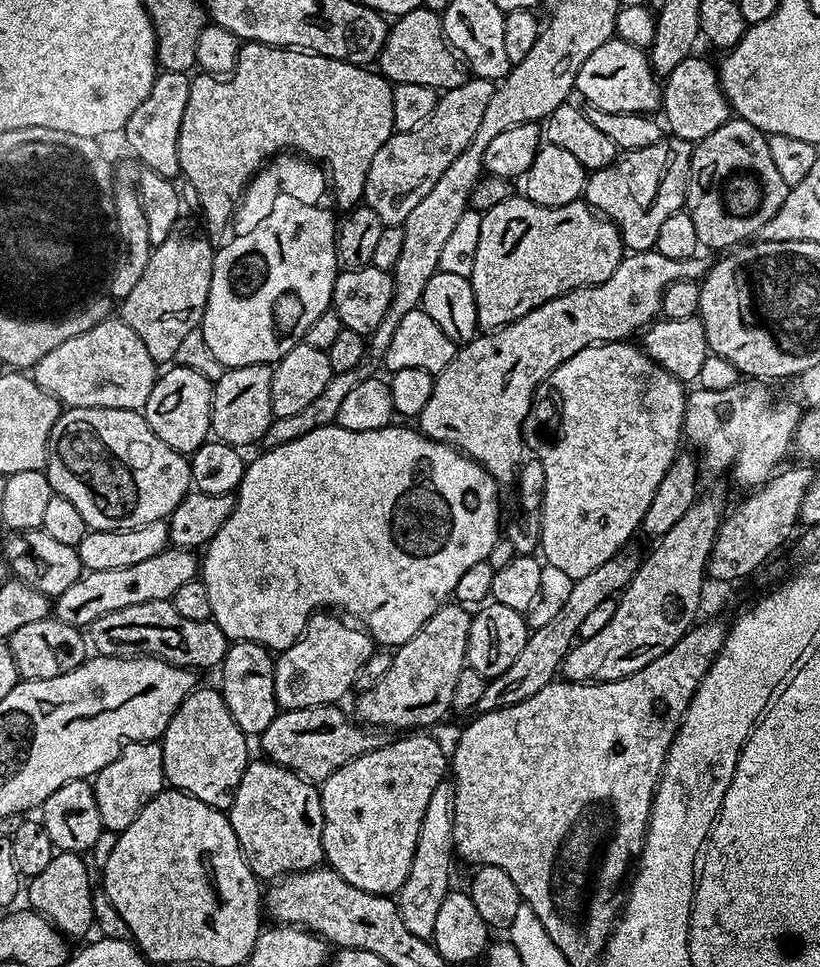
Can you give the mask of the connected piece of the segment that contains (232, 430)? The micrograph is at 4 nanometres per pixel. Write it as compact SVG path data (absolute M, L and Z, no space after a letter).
M267 364L225 370L222 378L215 381L212 390L211 435L223 444L230 444L241 450L247 449L247 444L259 445L274 419L270 406L271 381L272 368Z

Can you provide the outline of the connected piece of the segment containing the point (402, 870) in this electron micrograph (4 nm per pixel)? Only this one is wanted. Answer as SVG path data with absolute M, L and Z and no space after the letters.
M404 734L401 735L404 736L401 740L396 740L393 744L385 742L380 748L362 753L346 762L319 785L324 815L324 860L350 886L356 886L370 894L391 897L406 882L426 806L450 768L449 757L440 749L439 742L424 735L428 734Z

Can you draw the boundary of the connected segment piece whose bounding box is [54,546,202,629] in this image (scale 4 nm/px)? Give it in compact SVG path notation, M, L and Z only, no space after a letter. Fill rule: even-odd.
M169 546L162 549L154 558L145 558L135 566L122 566L115 570L85 571L54 600L54 616L72 627L83 629L90 626L102 614L114 610L126 610L126 606L138 606L138 602L171 600L172 596L185 582L197 579L202 564L197 553L191 548Z

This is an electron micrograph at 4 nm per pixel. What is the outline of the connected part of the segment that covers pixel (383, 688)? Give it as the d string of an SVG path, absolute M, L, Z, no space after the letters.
M455 602L442 605L430 622L426 622L426 626L414 634L414 638L395 649L390 670L386 670L378 686L355 697L355 719L361 725L379 730L424 730L427 724L449 715L458 678L466 666L466 642L470 638L471 621L467 607Z

